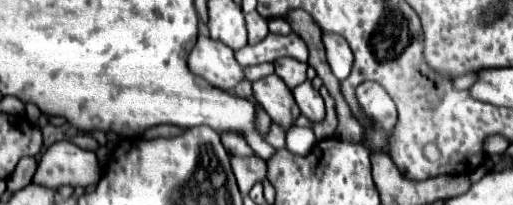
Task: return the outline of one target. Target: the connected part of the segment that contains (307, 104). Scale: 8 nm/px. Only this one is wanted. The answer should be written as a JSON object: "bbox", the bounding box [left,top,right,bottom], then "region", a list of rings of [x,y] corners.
{"bbox":[293,81,325,121],"region":[[[309,81],[297,85],[293,89],[293,97],[301,109],[301,113],[305,117],[309,117],[311,121],[321,121],[323,115],[325,115],[325,105],[323,105],[323,99],[319,95],[317,89],[313,89],[313,85]]]}

